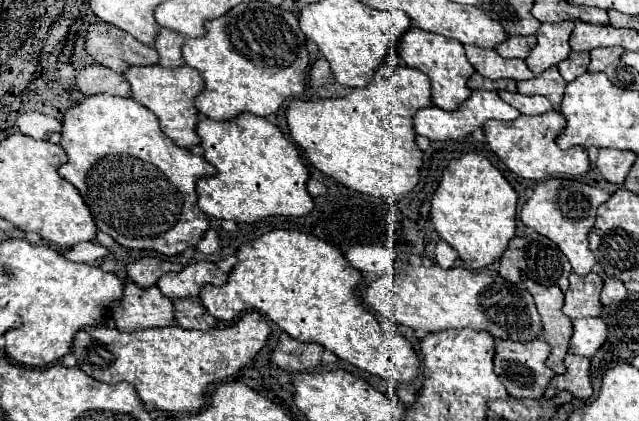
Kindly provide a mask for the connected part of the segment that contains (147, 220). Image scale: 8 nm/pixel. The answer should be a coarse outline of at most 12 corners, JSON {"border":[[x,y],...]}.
{"border":[[92,95],[66,111],[58,171],[122,247],[178,255],[210,219],[150,109]]}

